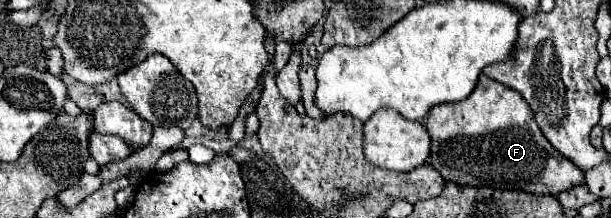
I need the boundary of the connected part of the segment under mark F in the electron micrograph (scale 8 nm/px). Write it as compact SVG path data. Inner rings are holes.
M485 75L479 77L475 91L459 103L443 103L433 107L425 119L431 135L431 165L443 179L467 187L491 187L501 191L525 191L533 195L559 195L577 185L585 185L585 175L569 159L565 159L541 133L533 113L519 91L509 89Z

